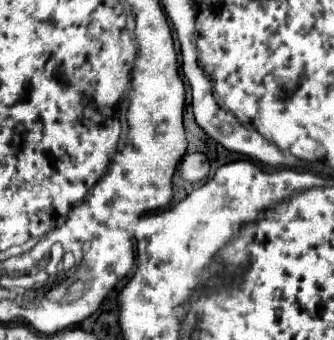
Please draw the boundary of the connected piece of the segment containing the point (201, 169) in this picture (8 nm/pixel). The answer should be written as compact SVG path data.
M190 152L182 158L180 166L178 166L178 172L180 176L186 180L186 182L200 182L208 176L208 158L200 152Z

